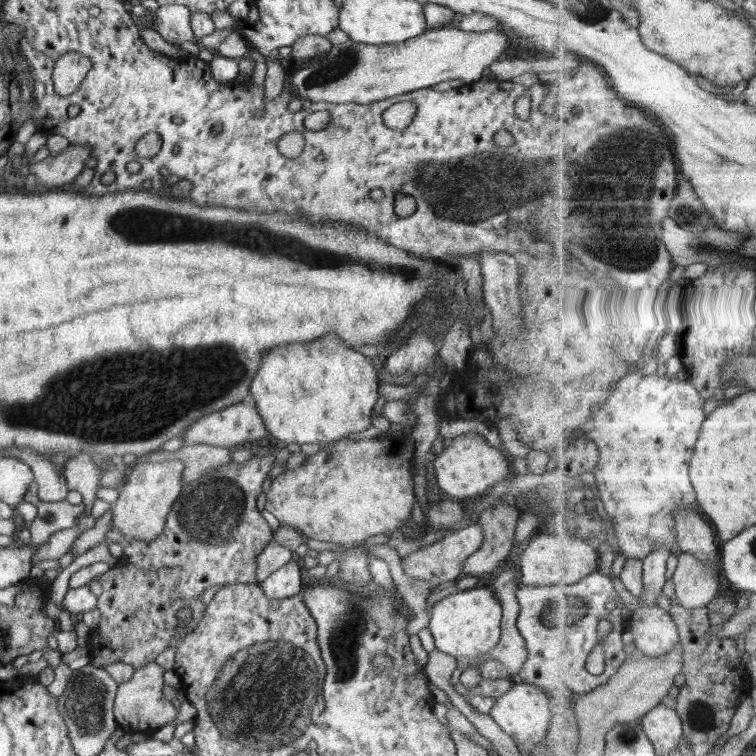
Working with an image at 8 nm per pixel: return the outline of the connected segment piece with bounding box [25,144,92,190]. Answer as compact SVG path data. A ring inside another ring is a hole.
M70 144L66 151L58 155L49 155L40 161L31 160L25 171L34 174L42 187L56 190L75 180L86 167L86 159L90 156L92 149L88 145Z

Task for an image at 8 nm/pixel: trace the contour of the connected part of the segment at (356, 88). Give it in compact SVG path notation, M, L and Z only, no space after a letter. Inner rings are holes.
M440 27L428 29L422 34L396 44L362 44L348 39L342 44L333 45L327 52L328 63L326 66L326 53L318 56L314 66L299 69L290 76L290 89L299 98L304 96L312 103L333 104L366 104L387 100L394 96L430 89L434 85L449 80L459 80L465 83L475 83L480 80L484 68L490 66L500 58L500 54L508 48L508 37L500 29L491 28L476 32L466 32L459 28Z

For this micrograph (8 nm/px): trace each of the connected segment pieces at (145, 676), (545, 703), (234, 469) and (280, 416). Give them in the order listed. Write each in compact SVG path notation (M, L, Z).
M154 661L137 668L130 680L118 685L113 705L119 728L130 735L140 736L143 730L154 730L166 724L177 722L179 713L170 700L166 700L162 689L164 688L163 674L166 670Z
M515 680L510 690L496 699L496 706L492 708L489 715L516 742L530 740L532 744L538 744L542 740L546 740L548 725L550 724L551 711L549 698L550 696L546 694L546 688Z
M270 453L261 458L252 457L240 464L230 462L184 485L166 517L162 534L148 542L132 539L123 548L122 564L138 568L139 571L180 568L180 579L176 589L170 593L172 600L194 599L217 585L226 588L232 584L256 584L257 558L273 538L273 531L256 507L256 499L262 492L262 484L272 470L274 460L275 456Z
M326 333L322 338L316 339L315 341L310 341L307 343L290 343L287 345L278 345L278 348L272 348L268 352L262 354L262 359L260 359L260 366L250 383L249 391L254 397L254 405L257 411L260 413L262 420L264 421L267 431L277 438L287 442L287 444L311 444L313 448L321 447L326 444L334 443L336 440L340 441L347 438L348 434L353 432L358 432L367 428L372 428L372 409L376 408L378 405L378 387L379 378L376 376L377 367L370 363L370 359L352 348L348 348L343 343L343 340L339 338L338 335L334 333Z

